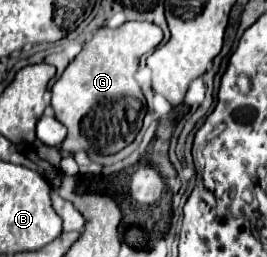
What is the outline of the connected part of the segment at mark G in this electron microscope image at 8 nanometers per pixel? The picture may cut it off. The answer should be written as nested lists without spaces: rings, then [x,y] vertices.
[[[124,22],[120,28],[96,30],[50,90],[56,120],[68,128],[62,150],[114,154],[136,138],[146,114],[146,98],[134,74],[140,56],[150,54],[160,42],[162,30],[150,22]]]

